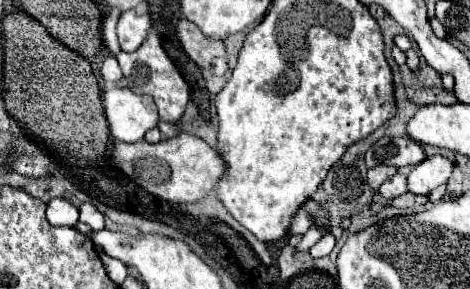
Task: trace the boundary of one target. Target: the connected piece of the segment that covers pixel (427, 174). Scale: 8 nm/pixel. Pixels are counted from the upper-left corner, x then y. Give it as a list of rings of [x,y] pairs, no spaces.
[[[430,156],[426,162],[420,162],[408,174],[408,192],[428,194],[440,184],[446,184],[452,174],[454,164],[444,156]]]

